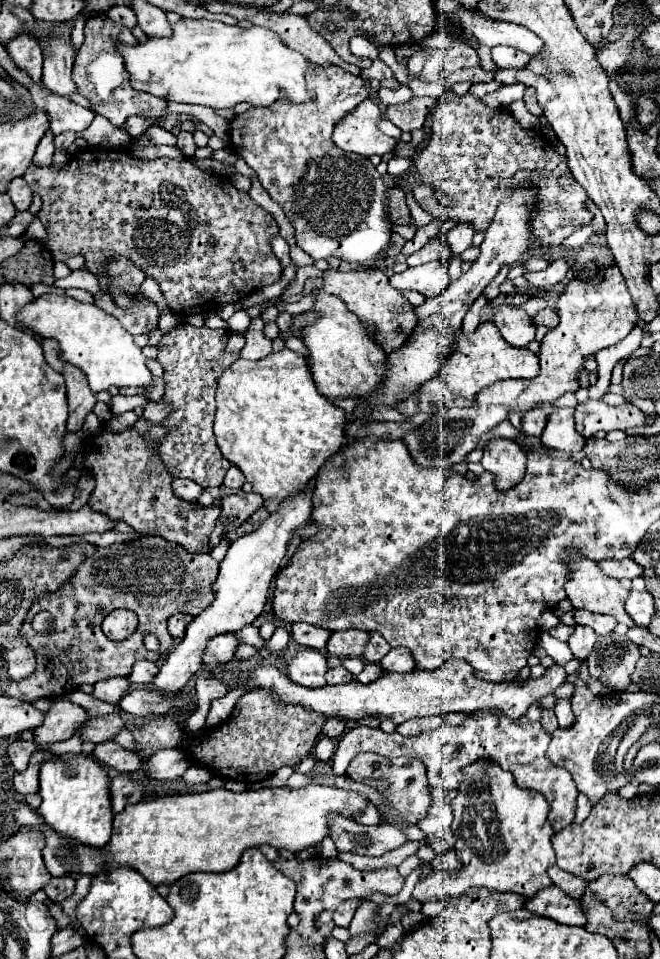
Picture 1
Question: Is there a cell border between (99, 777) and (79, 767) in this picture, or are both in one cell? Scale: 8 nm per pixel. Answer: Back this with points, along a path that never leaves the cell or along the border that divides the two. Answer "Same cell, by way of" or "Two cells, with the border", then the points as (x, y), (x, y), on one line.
Same cell, by way of (93, 767)

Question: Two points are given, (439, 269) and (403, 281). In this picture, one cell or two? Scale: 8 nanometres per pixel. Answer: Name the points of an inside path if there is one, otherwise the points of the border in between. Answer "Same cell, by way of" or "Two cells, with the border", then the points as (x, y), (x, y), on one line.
Same cell, by way of (422, 275)

